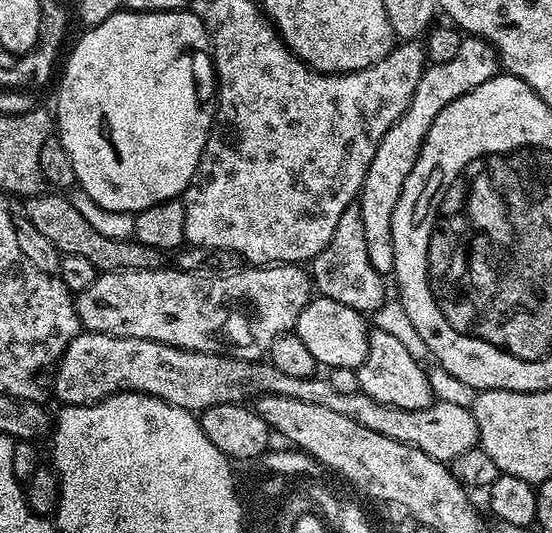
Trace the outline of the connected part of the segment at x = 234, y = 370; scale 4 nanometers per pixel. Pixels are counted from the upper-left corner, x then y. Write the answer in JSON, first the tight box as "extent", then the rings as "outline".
{"extent":[51,331,480,463],"outline":[[[82,331],[78,333],[75,339],[71,339],[71,343],[67,347],[67,351],[61,356],[61,360],[57,362],[55,368],[52,370],[51,376],[53,376],[53,389],[51,385],[51,393],[54,393],[58,397],[58,402],[61,405],[93,405],[97,401],[101,401],[105,397],[110,397],[116,393],[146,393],[152,397],[158,397],[163,399],[167,403],[171,403],[175,407],[183,407],[190,411],[204,411],[210,409],[212,405],[222,405],[223,403],[231,403],[236,405],[246,400],[245,396],[249,396],[250,399],[256,399],[262,395],[287,395],[287,399],[303,399],[303,403],[315,403],[315,407],[327,407],[327,411],[335,411],[339,415],[346,415],[348,419],[355,419],[361,426],[370,427],[373,431],[378,431],[380,435],[387,435],[388,438],[395,439],[397,443],[405,442],[408,445],[415,446],[421,453],[431,455],[433,461],[444,461],[451,463],[455,458],[464,453],[467,450],[474,449],[480,442],[478,435],[478,423],[474,419],[474,415],[471,409],[461,407],[461,405],[454,405],[443,401],[434,402],[425,409],[403,409],[403,408],[391,408],[389,405],[379,404],[377,400],[371,399],[363,392],[357,392],[355,394],[344,394],[341,388],[336,384],[333,385],[329,381],[324,381],[321,375],[316,377],[308,377],[307,379],[298,379],[292,375],[287,375],[283,371],[279,371],[279,367],[268,363],[262,363],[257,359],[242,359],[234,357],[232,355],[226,355],[224,352],[218,351],[216,353],[200,353],[194,349],[180,349],[174,345],[164,345],[158,341],[152,341],[151,339],[131,339],[130,337],[112,337],[106,333],[91,333],[88,331]]]}

